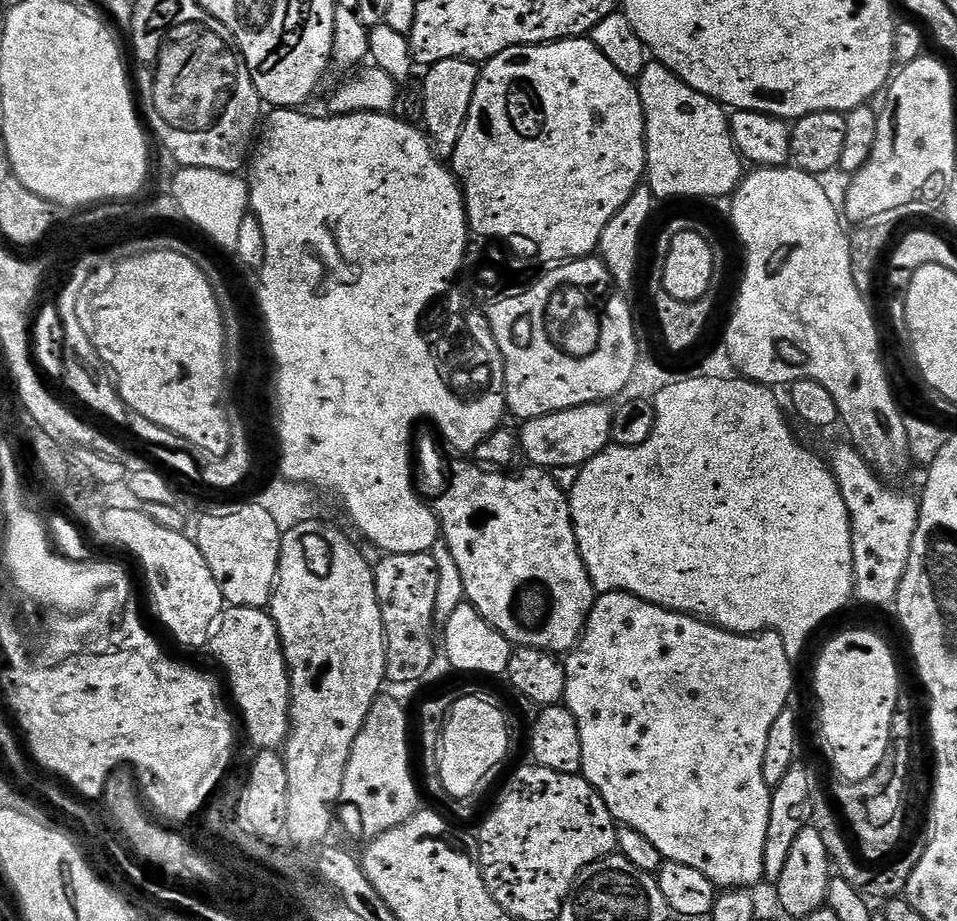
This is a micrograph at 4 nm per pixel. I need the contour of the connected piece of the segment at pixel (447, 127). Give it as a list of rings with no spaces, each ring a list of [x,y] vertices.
[[[446,58],[442,62],[431,65],[422,79],[425,86],[425,116],[422,127],[428,134],[436,155],[451,158],[458,146],[458,138],[462,138],[462,130],[466,126],[466,114],[470,114],[470,102],[474,98],[476,83],[480,77],[481,65],[470,60]]]

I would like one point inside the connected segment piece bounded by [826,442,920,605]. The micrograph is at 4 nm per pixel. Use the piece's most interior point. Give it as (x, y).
(883, 522)

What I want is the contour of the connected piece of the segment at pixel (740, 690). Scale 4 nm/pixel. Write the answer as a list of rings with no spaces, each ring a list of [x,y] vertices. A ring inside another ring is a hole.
[[[605,592],[597,595],[596,605],[590,610],[588,621],[584,627],[584,633],[581,634],[576,647],[567,653],[563,666],[564,673],[568,679],[564,687],[563,703],[570,710],[570,714],[574,714],[574,722],[578,722],[578,734],[582,734],[582,766],[580,767],[580,772],[584,779],[590,782],[590,786],[594,786],[594,790],[602,798],[602,802],[606,802],[612,819],[616,821],[617,825],[629,828],[630,830],[638,830],[638,834],[642,834],[642,838],[648,839],[658,849],[658,854],[665,861],[682,862],[682,866],[691,866],[693,870],[702,870],[702,874],[706,874],[706,878],[710,878],[710,882],[715,884],[717,889],[755,889],[755,884],[761,883],[764,880],[766,830],[770,826],[770,806],[772,805],[772,789],[768,787],[766,778],[762,778],[762,761],[766,759],[766,742],[770,738],[770,726],[774,726],[775,720],[778,719],[778,714],[782,714],[784,709],[789,707],[791,700],[788,699],[792,696],[792,668],[794,668],[794,661],[786,654],[784,639],[777,632],[770,631],[743,636],[737,632],[728,632],[724,628],[717,628],[715,624],[709,624],[706,620],[699,620],[696,616],[687,616],[681,612],[671,612],[662,606],[654,606],[642,598],[631,596],[628,592]]]

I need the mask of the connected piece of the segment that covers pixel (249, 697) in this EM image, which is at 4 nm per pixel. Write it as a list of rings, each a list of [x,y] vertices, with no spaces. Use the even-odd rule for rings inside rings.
[[[229,607],[221,615],[210,640],[210,652],[228,671],[236,704],[244,715],[244,728],[260,750],[276,750],[287,741],[290,727],[288,667],[282,654],[276,623],[263,608]]]

